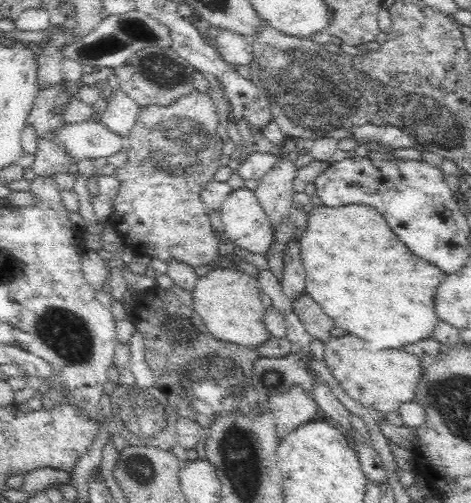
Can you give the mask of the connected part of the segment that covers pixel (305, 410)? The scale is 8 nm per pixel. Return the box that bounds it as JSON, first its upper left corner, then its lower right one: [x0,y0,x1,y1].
[256,386,317,439]

